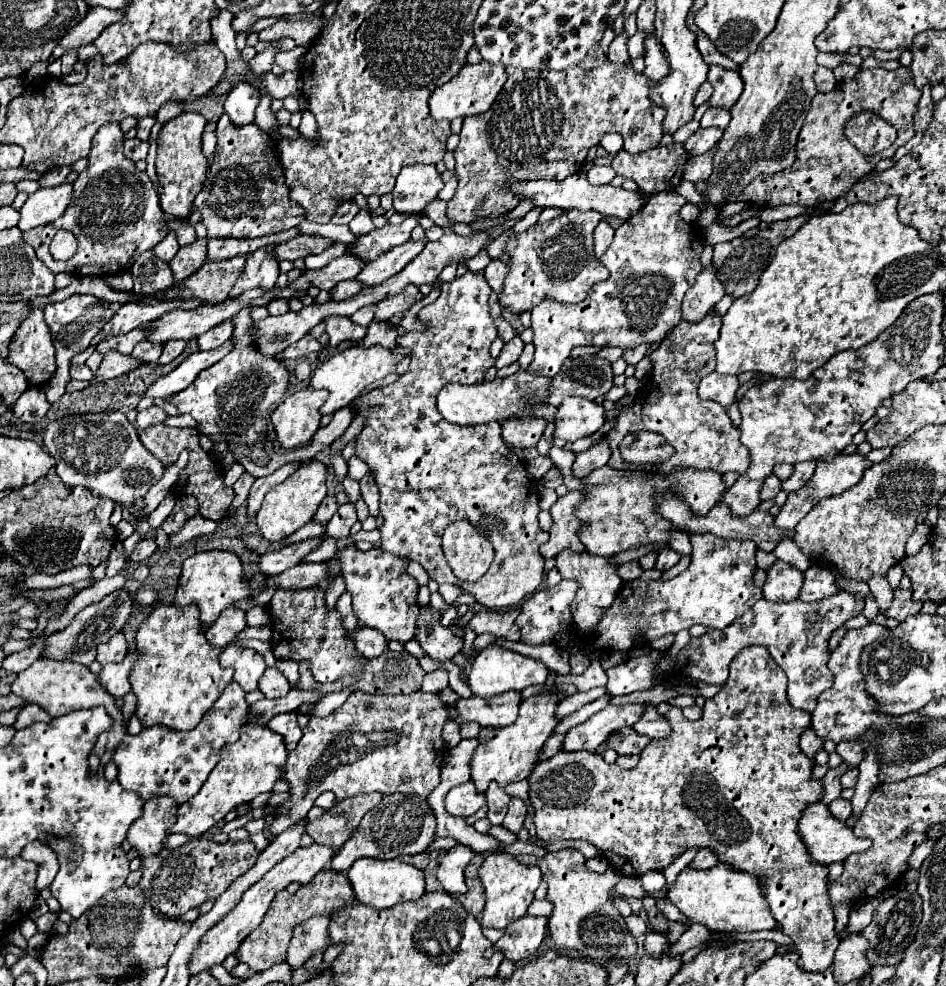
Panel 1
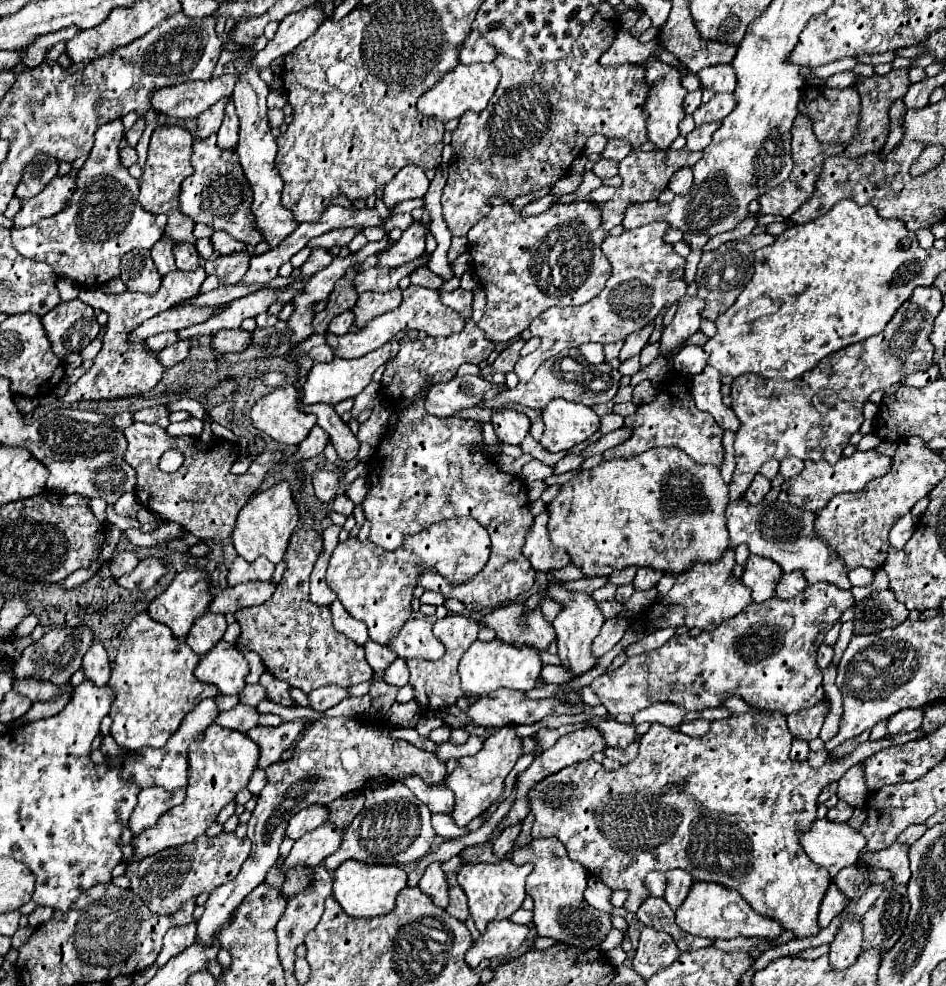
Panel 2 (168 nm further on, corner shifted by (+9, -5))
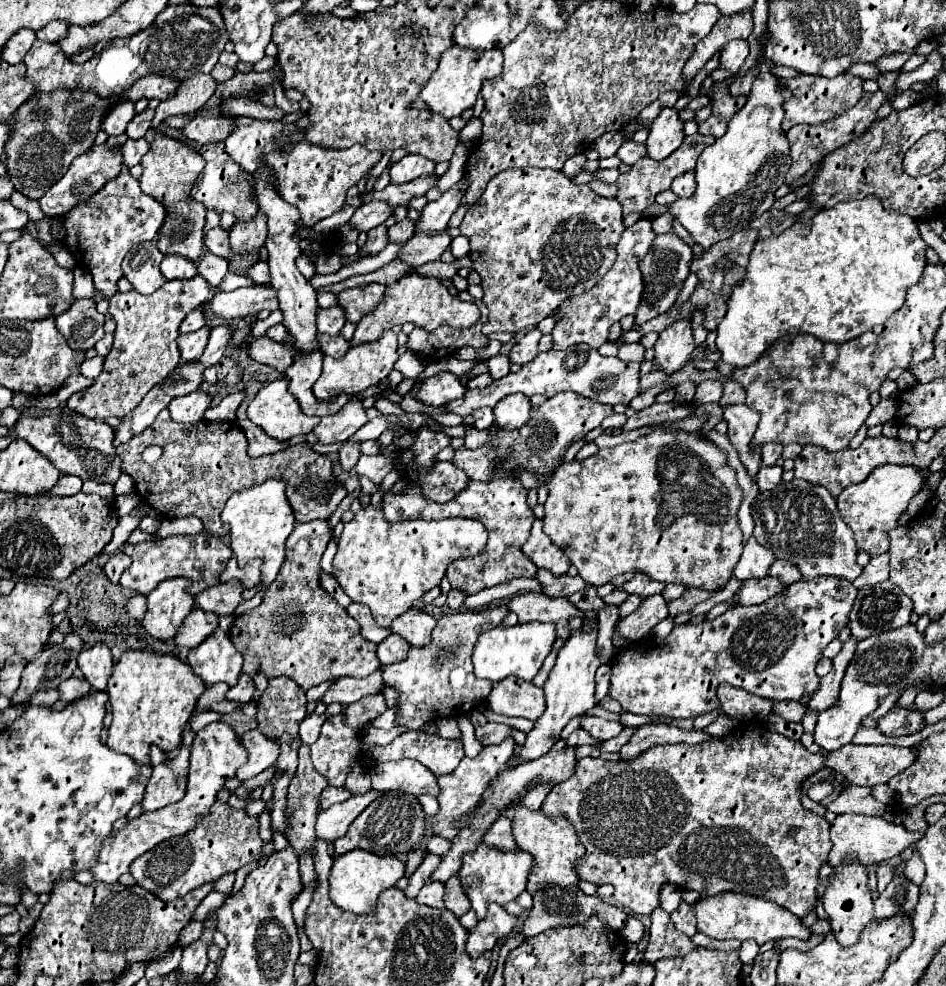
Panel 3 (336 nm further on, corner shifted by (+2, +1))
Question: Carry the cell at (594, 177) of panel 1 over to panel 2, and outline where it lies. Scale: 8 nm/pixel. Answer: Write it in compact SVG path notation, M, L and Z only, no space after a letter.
M601 159L601 161L595 163L593 173L595 173L597 177L601 177L601 179L605 179L605 177L615 177L615 175L619 173L619 161L615 161L615 159Z

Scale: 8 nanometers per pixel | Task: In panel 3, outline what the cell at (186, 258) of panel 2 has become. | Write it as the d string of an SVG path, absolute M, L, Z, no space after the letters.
M206 251L204 257L200 257L196 267L198 267L198 275L202 275L212 287L216 287L222 281L222 277L228 273L228 261L212 255L210 251Z

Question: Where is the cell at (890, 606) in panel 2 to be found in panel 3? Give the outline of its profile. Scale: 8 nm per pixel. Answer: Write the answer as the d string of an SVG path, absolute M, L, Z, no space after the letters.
M890 579L872 587L864 587L858 591L856 603L852 607L852 615L850 615L850 631L856 639L866 639L866 637L876 637L884 631L892 631L896 627L902 627L910 621L912 615L912 599L908 599L908 595L904 595L900 591L900 587L896 587Z

